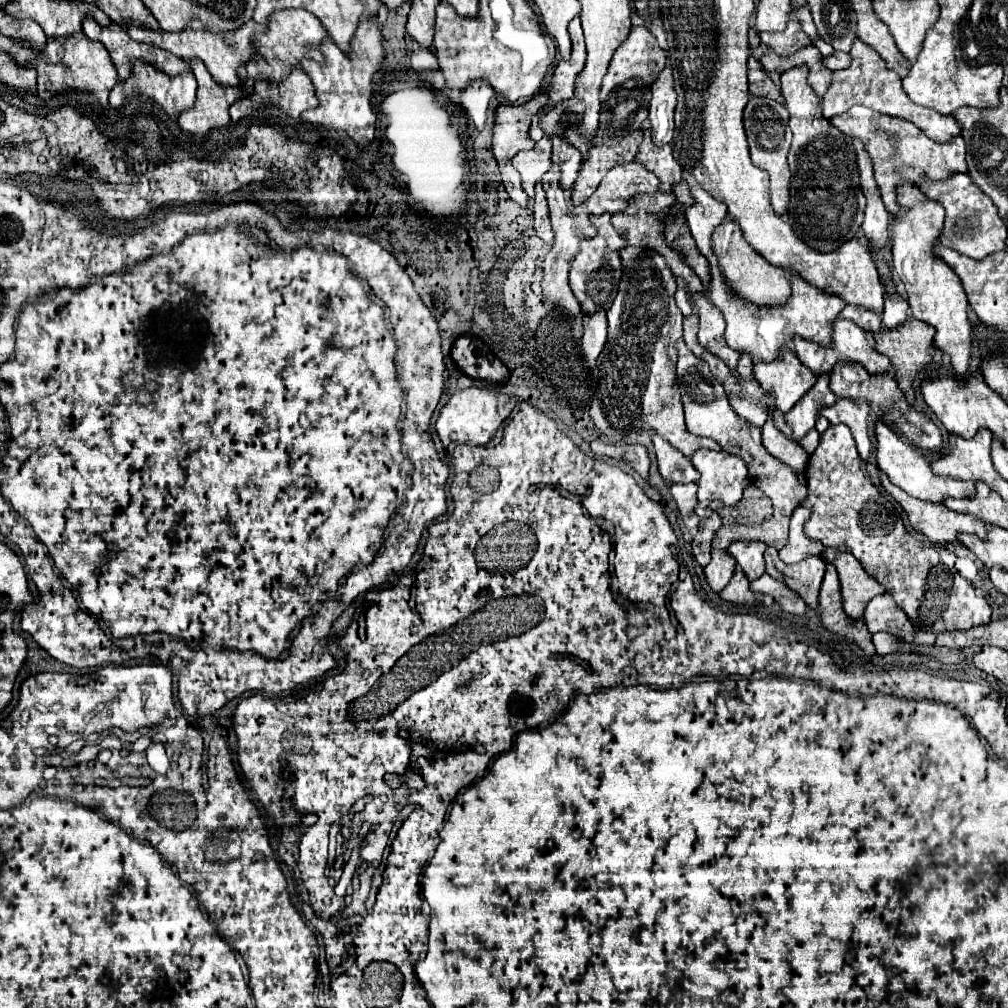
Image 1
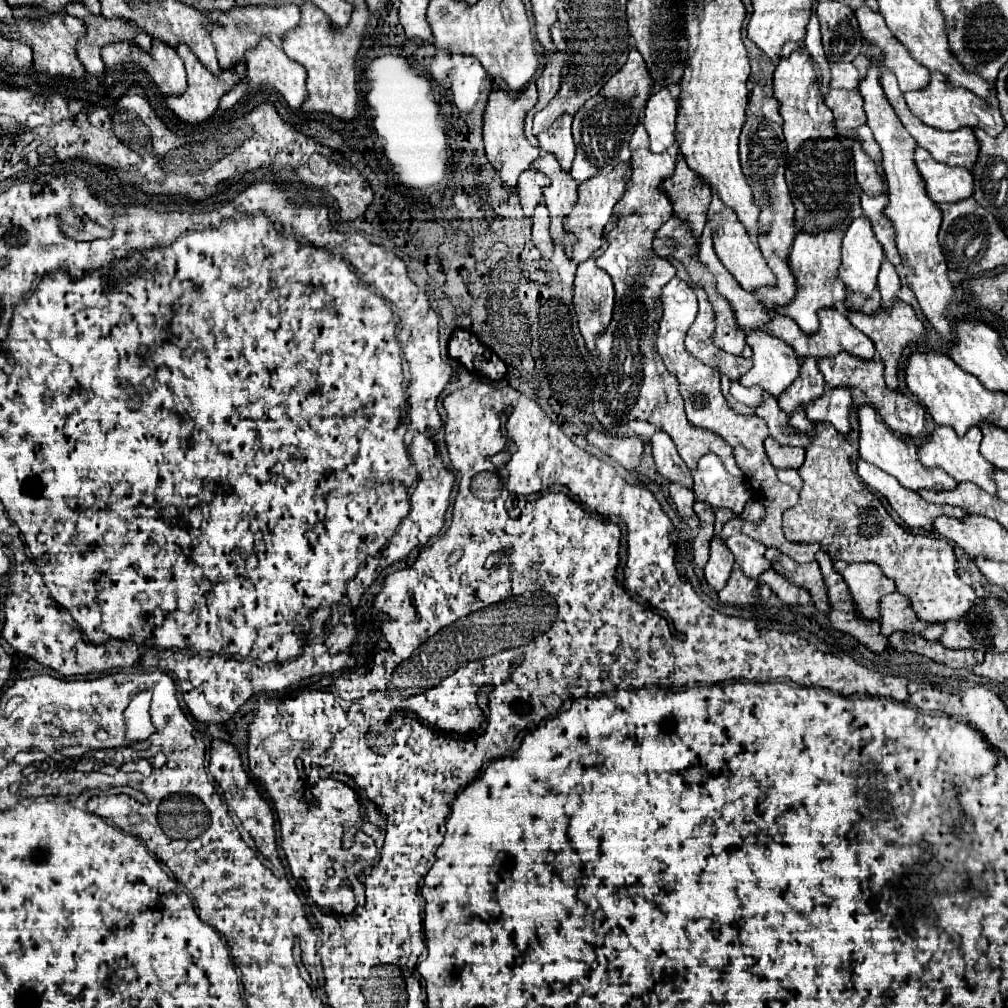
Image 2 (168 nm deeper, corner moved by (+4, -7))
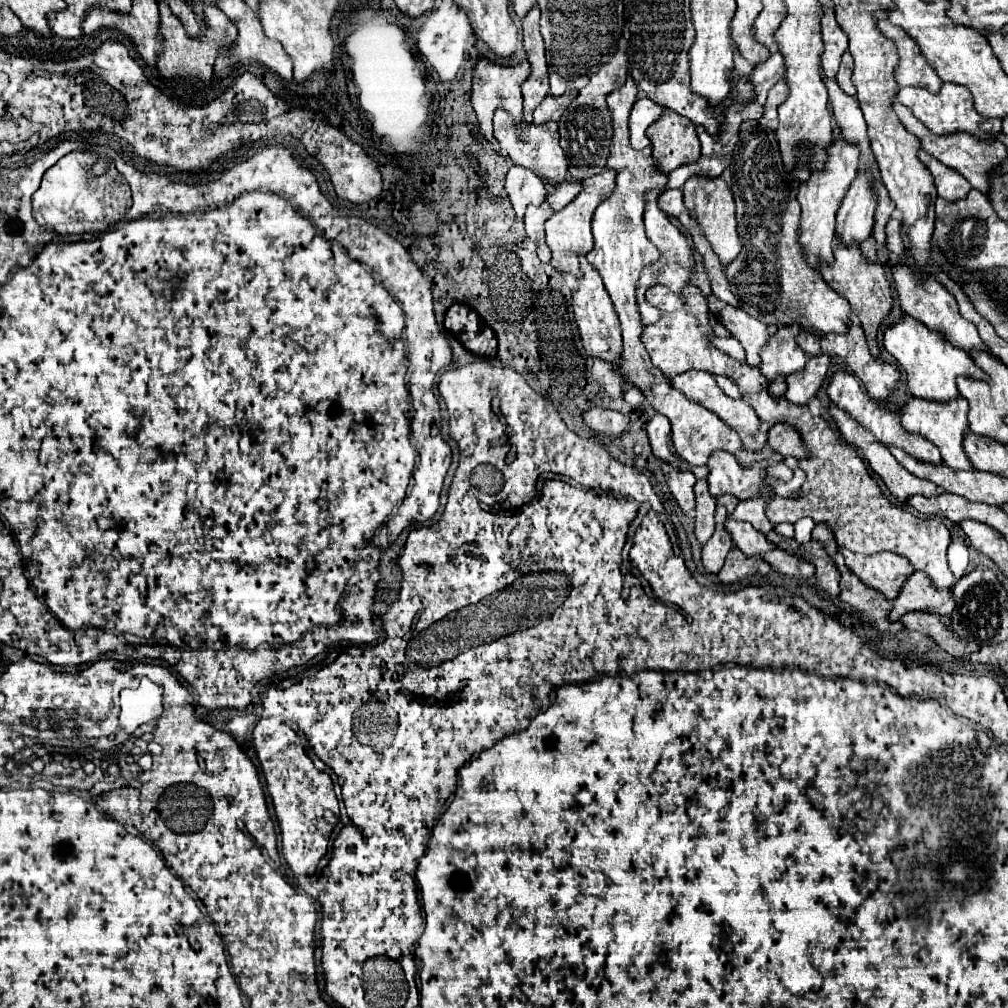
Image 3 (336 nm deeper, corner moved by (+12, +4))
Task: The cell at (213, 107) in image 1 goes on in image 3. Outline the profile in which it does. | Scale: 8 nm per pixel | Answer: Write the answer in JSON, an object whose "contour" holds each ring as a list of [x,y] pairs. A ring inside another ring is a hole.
{"contour":[[[160,1],[158,9],[160,9],[160,37],[162,37],[162,47],[164,47],[158,53],[158,63],[156,63],[160,73],[164,77],[182,75],[182,77],[188,77],[188,79],[194,77],[194,79],[210,81],[214,61],[216,61],[220,49],[230,47],[232,41],[236,39],[236,29],[234,29],[232,21],[214,3],[208,3],[204,7],[206,23],[202,27],[202,37],[188,37],[188,33],[184,31],[182,21],[178,21],[178,17],[174,17],[174,13],[170,13],[168,5],[162,5],[162,1]]]}

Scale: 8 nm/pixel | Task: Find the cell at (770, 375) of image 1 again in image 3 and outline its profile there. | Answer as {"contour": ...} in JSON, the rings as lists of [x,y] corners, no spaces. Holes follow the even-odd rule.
{"contour":[[[712,293],[708,295],[708,307],[710,307],[710,313],[730,331],[730,335],[740,341],[740,345],[746,351],[746,361],[752,367],[760,365],[758,351],[766,345],[768,337],[774,335],[778,327],[764,325],[762,321],[750,317],[740,307],[730,307],[724,301],[718,301],[718,297],[712,297]]]}

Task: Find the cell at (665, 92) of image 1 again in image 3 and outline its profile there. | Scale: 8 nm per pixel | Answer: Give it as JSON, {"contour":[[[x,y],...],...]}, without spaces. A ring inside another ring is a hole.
{"contour":[[[638,99],[632,107],[632,113],[630,113],[630,121],[628,121],[628,127],[630,127],[630,135],[632,135],[632,141],[630,145],[640,151],[640,149],[646,149],[650,147],[650,139],[646,137],[646,129],[664,113],[664,107],[660,107],[658,103],[650,101],[650,99]]]}

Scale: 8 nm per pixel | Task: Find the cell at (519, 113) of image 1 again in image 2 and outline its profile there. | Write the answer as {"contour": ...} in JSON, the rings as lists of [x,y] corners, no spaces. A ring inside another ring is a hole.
{"contour":[[[530,82],[516,96],[510,96],[504,90],[492,90],[492,94],[488,98],[488,106],[486,106],[486,112],[484,112],[486,158],[490,160],[490,164],[494,168],[498,168],[500,178],[506,182],[506,186],[510,190],[516,188],[518,176],[526,168],[530,168],[530,164],[540,156],[540,148],[530,146],[526,136],[524,136],[524,118],[526,118],[526,112],[536,104],[536,100],[538,100],[538,92],[536,92],[536,84],[534,82]]]}

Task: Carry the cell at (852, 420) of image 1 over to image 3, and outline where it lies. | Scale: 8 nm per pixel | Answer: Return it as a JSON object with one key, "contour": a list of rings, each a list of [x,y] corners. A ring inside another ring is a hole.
{"contour":[[[824,353],[810,355],[806,361],[806,369],[802,369],[802,373],[792,373],[790,377],[786,377],[784,397],[796,405],[806,405],[808,399],[816,395],[822,381],[826,379],[828,367],[830,367],[828,355]]]}

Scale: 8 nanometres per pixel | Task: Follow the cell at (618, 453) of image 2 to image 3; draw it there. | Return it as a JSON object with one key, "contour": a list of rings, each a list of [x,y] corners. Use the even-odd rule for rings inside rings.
{"contour":[[[594,407],[584,413],[584,423],[600,435],[618,437],[628,425],[628,417],[620,411],[610,411],[604,407]]]}

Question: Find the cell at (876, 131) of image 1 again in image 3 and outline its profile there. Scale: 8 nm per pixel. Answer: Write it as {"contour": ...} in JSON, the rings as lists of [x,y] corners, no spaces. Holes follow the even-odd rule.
{"contour":[[[920,151],[918,157],[920,157],[920,161],[928,167],[928,171],[934,177],[936,189],[938,189],[938,197],[942,197],[946,201],[958,201],[958,199],[968,195],[968,191],[972,187],[970,187],[970,183],[966,179],[962,179],[960,173],[956,173],[954,169],[938,163],[938,159],[930,157],[926,151]]]}

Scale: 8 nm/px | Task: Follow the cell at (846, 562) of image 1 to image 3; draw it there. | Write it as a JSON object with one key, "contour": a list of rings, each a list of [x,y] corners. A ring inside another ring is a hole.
{"contour":[[[840,549],[846,565],[862,579],[862,583],[884,593],[886,599],[894,599],[898,589],[902,589],[906,577],[914,573],[914,567],[906,557],[894,553],[874,553],[860,555],[850,549]]]}

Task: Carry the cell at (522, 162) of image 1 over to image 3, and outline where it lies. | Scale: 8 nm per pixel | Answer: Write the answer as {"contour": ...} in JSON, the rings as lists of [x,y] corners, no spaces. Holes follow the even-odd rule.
{"contour":[[[512,167],[506,175],[506,191],[516,217],[522,219],[528,205],[542,205],[546,199],[546,187],[542,179],[524,167]]]}

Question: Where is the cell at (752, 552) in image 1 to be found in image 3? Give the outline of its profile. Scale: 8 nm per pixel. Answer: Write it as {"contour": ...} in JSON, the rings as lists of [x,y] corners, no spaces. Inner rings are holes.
{"contour":[[[728,519],[726,521],[726,529],[730,531],[732,539],[734,539],[734,545],[748,557],[752,555],[764,555],[766,551],[774,549],[776,545],[770,543],[766,539],[764,533],[756,531],[750,523],[742,523],[742,521],[736,521],[736,519]]]}

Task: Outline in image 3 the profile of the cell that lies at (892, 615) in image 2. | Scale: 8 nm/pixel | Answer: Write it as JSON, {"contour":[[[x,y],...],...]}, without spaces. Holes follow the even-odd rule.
{"contour":[[[916,571],[902,587],[900,595],[894,599],[894,609],[890,613],[890,621],[900,621],[902,615],[910,611],[928,611],[950,615],[956,607],[952,597],[952,589],[934,589],[926,573]]]}

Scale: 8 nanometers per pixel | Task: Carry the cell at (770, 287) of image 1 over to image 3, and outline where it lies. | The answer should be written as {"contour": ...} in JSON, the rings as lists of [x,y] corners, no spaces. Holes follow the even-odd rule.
{"contour":[[[692,175],[684,187],[684,205],[692,211],[692,215],[696,217],[696,221],[700,223],[706,239],[710,241],[714,253],[718,255],[718,259],[728,265],[730,261],[734,261],[740,253],[740,239],[736,233],[736,207],[734,207],[734,199],[730,189],[726,187],[726,181],[722,177],[710,179],[704,175]]]}

